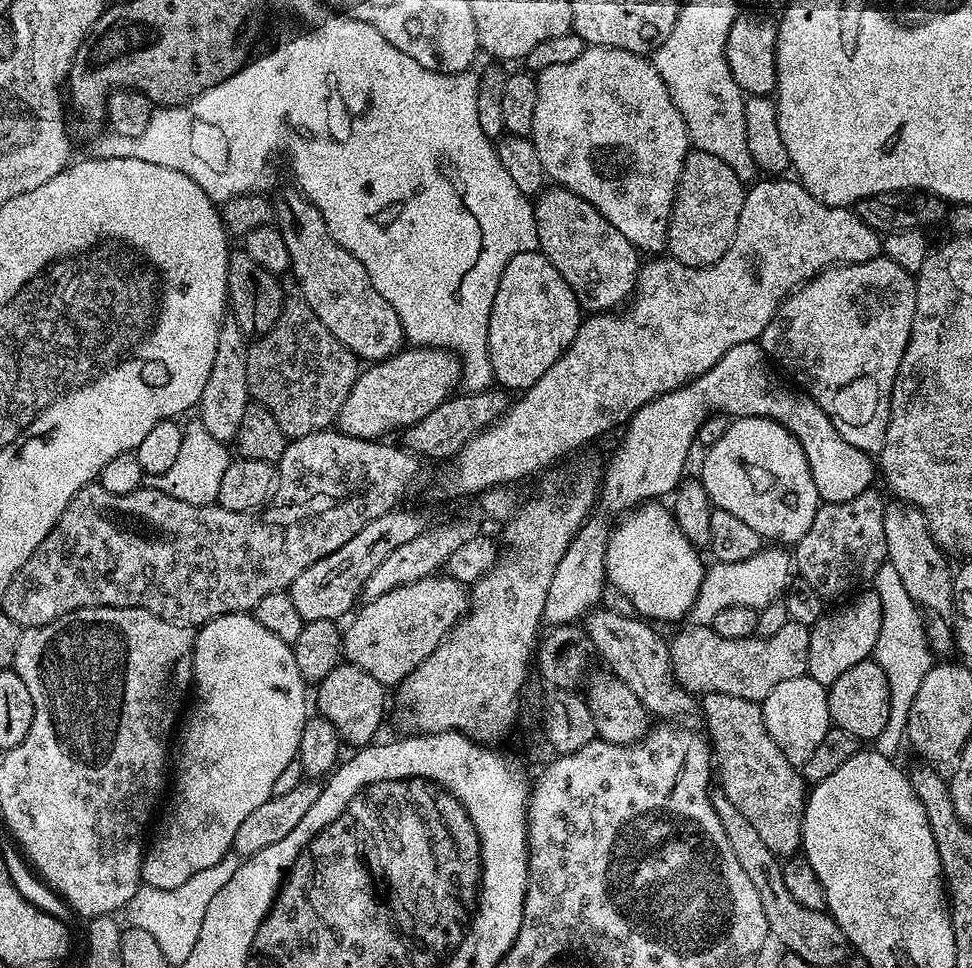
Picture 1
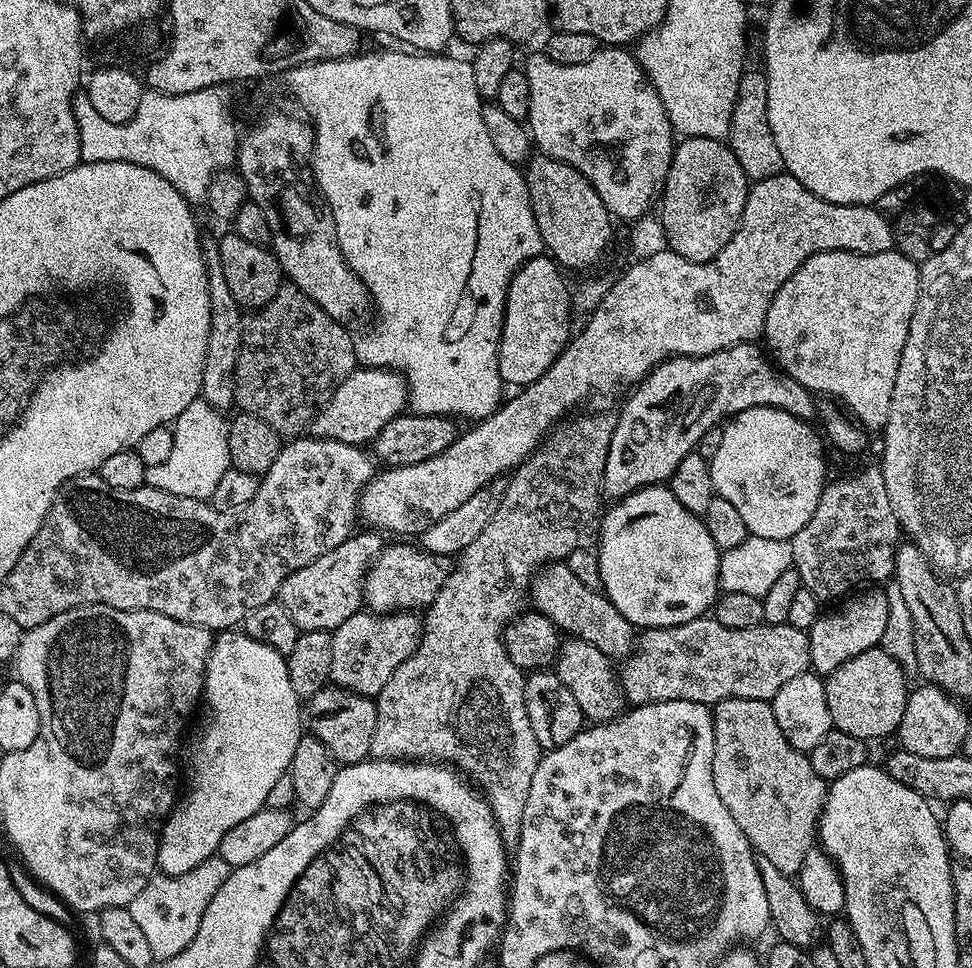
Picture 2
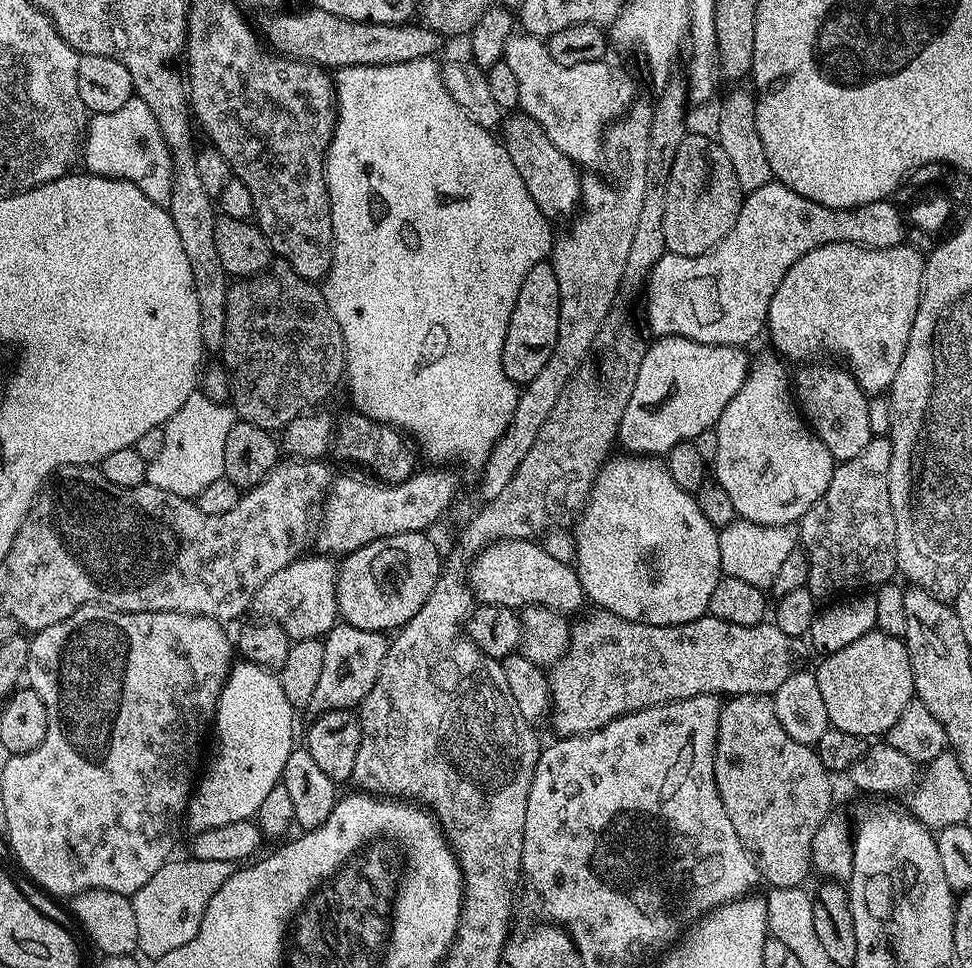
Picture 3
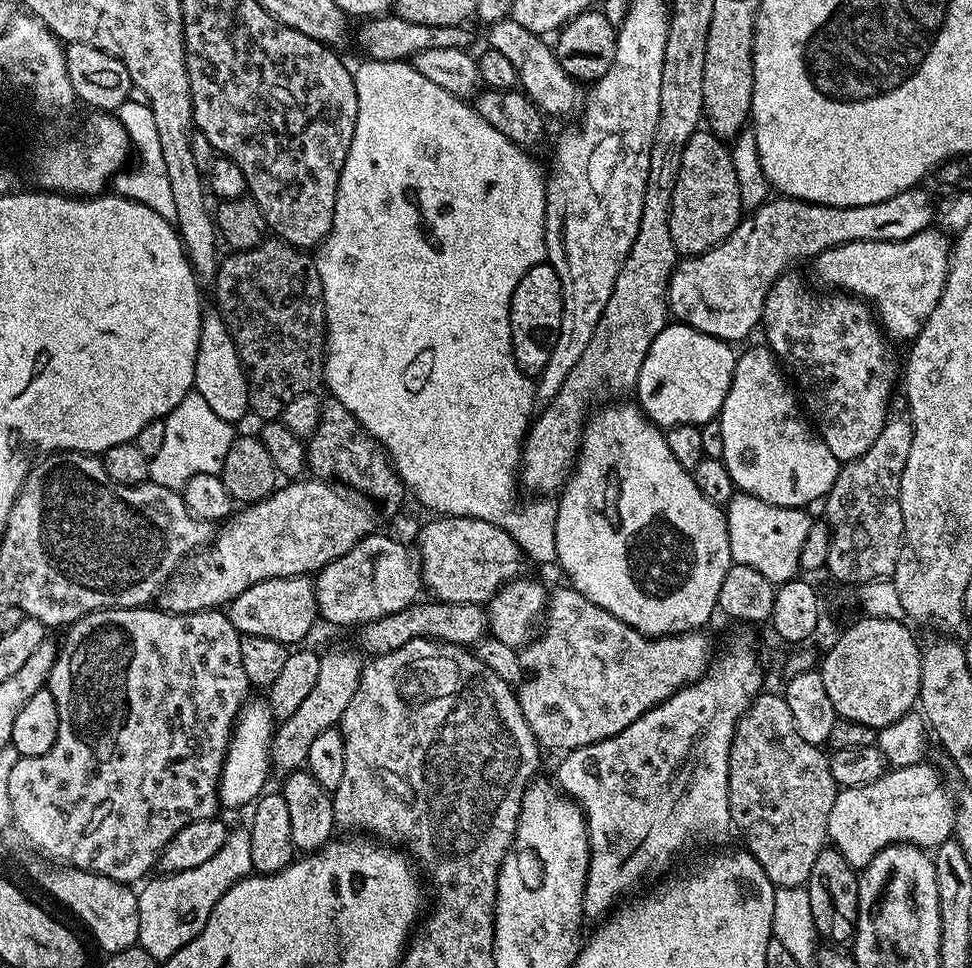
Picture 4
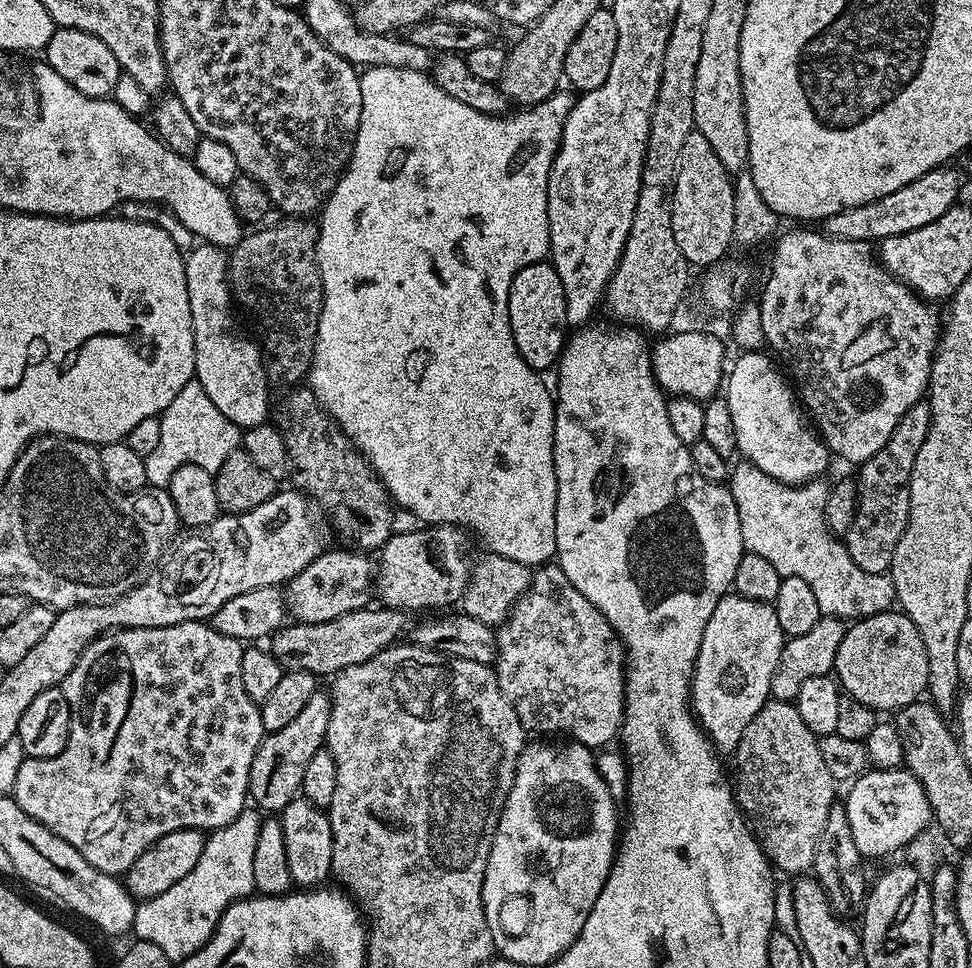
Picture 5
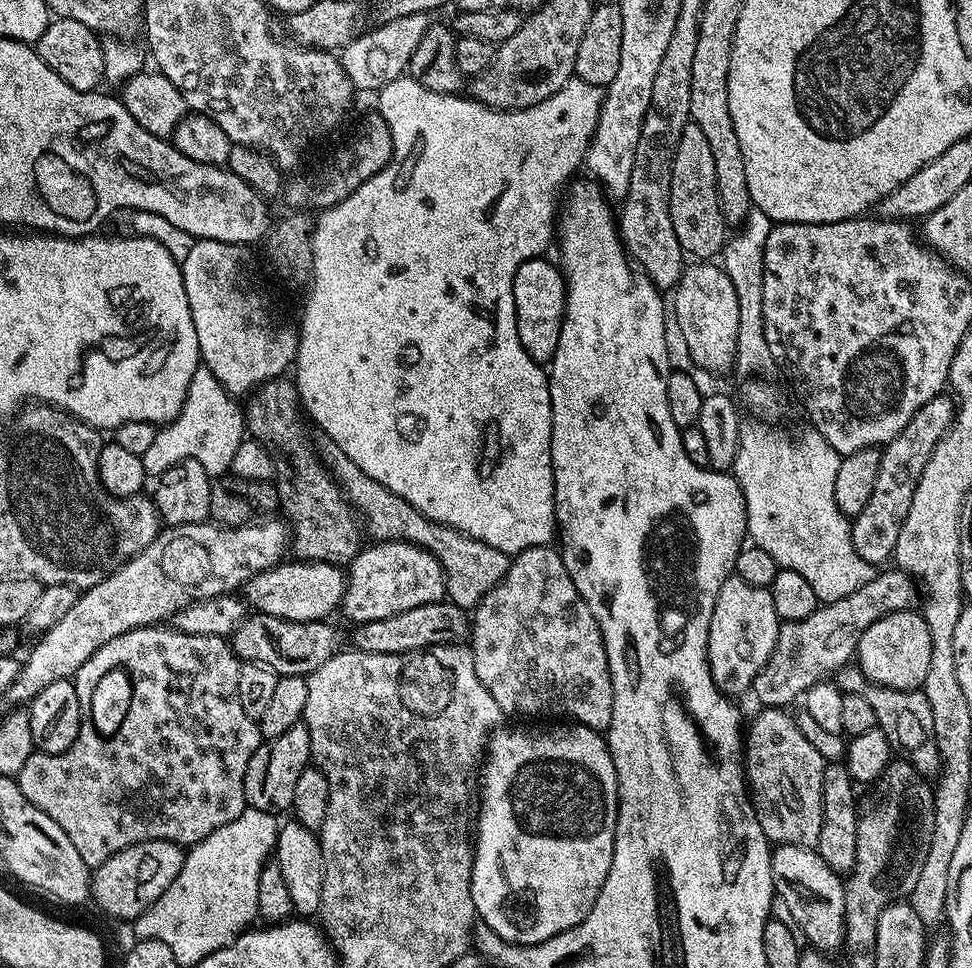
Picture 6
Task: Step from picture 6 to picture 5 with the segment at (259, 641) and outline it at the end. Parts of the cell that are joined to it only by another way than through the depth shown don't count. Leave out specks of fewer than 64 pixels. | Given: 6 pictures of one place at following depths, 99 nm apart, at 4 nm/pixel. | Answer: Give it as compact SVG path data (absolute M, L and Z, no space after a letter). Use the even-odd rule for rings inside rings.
M369 606L347 612L338 618L330 618L326 622L285 623L280 631L272 633L270 650L289 672L309 672L318 678L331 678L346 670L346 666L358 666L358 662L366 662L374 658L374 654L393 647L403 637L400 635L403 632L405 635L409 628L409 613L399 608Z

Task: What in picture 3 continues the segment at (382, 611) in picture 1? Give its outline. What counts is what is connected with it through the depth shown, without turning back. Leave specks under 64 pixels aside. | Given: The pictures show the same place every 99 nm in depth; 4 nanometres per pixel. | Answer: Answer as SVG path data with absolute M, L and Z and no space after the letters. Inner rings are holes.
M340 622L323 637L323 642L322 675L318 678L318 687L314 689L311 711L327 714L355 709L366 698L366 694L374 690L374 682L378 682L382 662L388 653L389 637L382 632L358 630Z

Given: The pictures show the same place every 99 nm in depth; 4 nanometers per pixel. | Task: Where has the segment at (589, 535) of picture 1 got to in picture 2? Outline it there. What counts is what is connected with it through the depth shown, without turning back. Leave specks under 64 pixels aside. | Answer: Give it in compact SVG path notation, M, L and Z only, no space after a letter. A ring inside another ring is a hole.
M755 343L735 344L729 348L718 350L714 354L706 354L705 356L673 356L671 360L664 360L656 368L652 369L639 384L631 389L632 397L624 404L624 409L618 412L616 416L616 425L614 426L614 438L610 438L610 454L606 454L606 470L604 471L604 486L602 489L605 497L609 496L609 501L615 502L630 493L636 492L639 488L648 488L652 484L664 484L671 481L674 470L678 470L678 462L682 462L682 458L686 458L686 454L690 454L699 444L702 434L706 434L706 430L723 425L729 418L736 416L742 410L750 410L758 406L766 406L767 408L780 408L783 412L794 414L800 420L811 421L812 415L817 415L818 404L814 399L813 393L808 391L806 386L802 386L798 382L794 382L794 378L790 378L785 372L780 371L775 363L763 351L756 349Z

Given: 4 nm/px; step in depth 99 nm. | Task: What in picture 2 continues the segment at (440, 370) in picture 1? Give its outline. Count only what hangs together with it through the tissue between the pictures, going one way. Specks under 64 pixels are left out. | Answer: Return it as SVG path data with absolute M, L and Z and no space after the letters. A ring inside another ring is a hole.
M357 367L346 378L346 382L334 390L330 402L326 402L326 406L322 406L319 414L312 419L311 435L318 440L333 440L357 446L371 445L382 426L405 411L408 389L404 377L391 368Z

